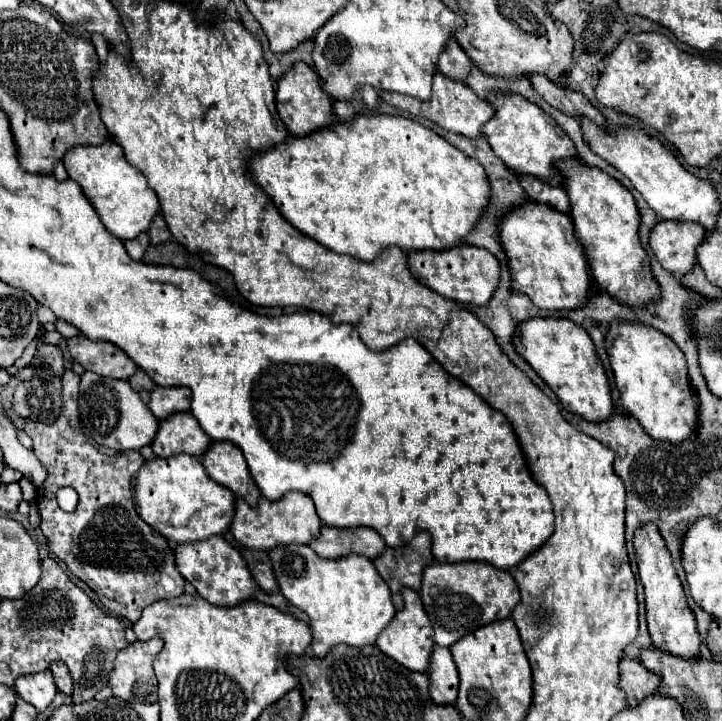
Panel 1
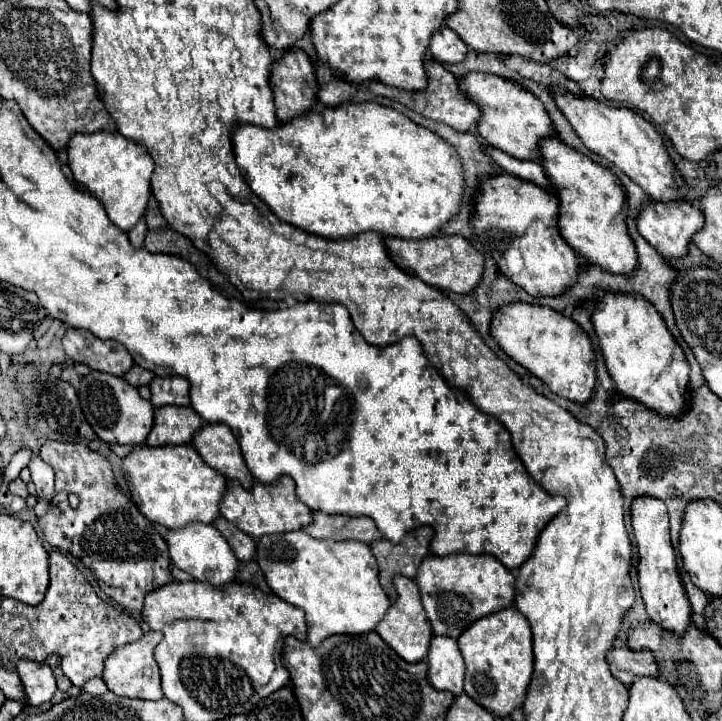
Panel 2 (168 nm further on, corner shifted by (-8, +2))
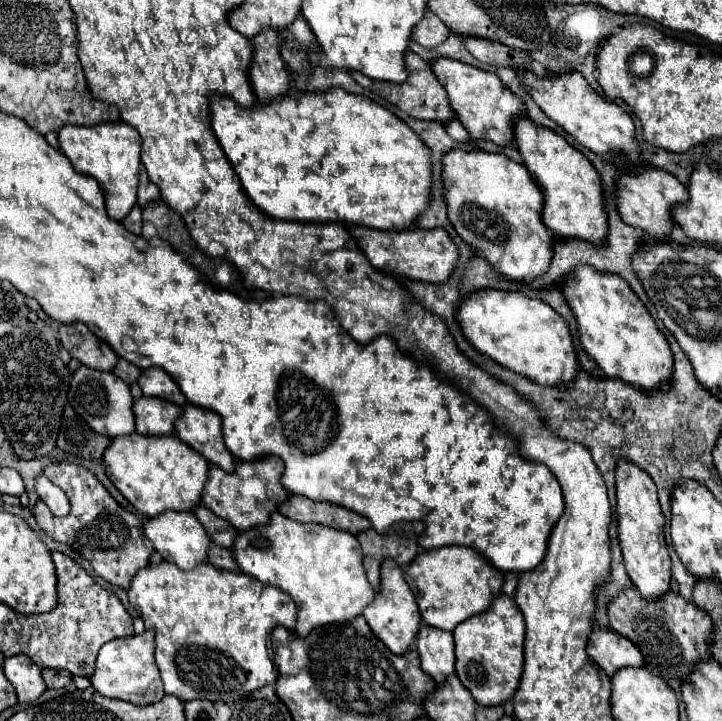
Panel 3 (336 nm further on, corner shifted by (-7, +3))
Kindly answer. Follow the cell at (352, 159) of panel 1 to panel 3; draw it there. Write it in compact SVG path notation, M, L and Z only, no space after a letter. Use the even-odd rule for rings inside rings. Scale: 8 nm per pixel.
M341 88L329 90L329 92L295 92L291 96L287 96L287 100L279 100L279 104L271 104L271 106L257 106L257 108L239 108L235 102L221 98L215 100L215 104L211 104L211 120L213 120L213 128L215 128L215 136L223 148L223 152L227 154L227 158L231 160L245 194L251 198L251 202L263 210L267 216L275 218L275 220L291 220L291 222L317 222L317 224L327 224L327 222L341 222L341 224L353 224L353 226L367 226L367 228L375 228L375 230L407 230L413 226L413 222L427 212L429 204L431 204L431 184L433 184L433 170L431 170L431 150L427 148L427 144L415 136L415 130L411 126L407 126L401 118L397 118L395 114L391 114L387 108L383 108L381 104L365 98L365 96L357 96L357 94L349 94Z

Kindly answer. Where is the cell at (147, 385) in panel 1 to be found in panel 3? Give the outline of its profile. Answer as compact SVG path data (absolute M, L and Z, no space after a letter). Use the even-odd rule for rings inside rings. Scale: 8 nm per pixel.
M119 360L119 364L113 368L113 374L117 374L121 380L125 380L127 384L133 384L133 382L137 382L137 378L141 376L141 370L135 366L135 364L131 364L131 362L127 362L127 360Z

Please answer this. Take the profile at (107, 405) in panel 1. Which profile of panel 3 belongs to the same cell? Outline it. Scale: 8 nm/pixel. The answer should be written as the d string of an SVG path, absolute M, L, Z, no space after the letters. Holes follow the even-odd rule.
M81 366L69 386L69 404L75 412L97 432L109 438L129 436L135 432L135 414L133 414L133 396L129 386L119 380L113 372L101 372L87 366Z

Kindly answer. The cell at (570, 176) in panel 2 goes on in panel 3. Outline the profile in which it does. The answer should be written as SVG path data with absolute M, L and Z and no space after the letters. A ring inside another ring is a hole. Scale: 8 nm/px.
M525 116L515 124L515 144L527 170L545 194L543 222L553 232L553 236L561 240L579 238L595 246L603 244L607 240L607 212L603 204L601 178L593 164L563 136L549 128L537 126Z

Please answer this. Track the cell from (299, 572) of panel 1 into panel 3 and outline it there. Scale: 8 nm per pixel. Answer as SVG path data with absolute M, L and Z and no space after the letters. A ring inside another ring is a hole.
M277 512L277 516L271 516L271 524L241 532L233 554L245 574L293 598L297 604L295 632L303 638L319 626L355 620L363 614L367 604L375 600L375 590L363 568L361 544L349 532L323 528L319 524L299 524Z

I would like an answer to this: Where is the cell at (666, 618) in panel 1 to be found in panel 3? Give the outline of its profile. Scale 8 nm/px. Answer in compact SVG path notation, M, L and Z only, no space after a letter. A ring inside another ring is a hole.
M629 462L617 466L617 520L619 542L623 550L625 568L645 600L659 600L671 590L671 556L667 550L663 526L665 516L657 500L657 486L653 480Z

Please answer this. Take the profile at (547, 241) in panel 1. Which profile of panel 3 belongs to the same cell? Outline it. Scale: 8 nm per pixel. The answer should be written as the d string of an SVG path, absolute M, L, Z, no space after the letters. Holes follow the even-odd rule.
M451 150L443 158L449 220L457 234L501 276L533 282L553 260L555 238L541 220L543 192L523 164L483 150Z

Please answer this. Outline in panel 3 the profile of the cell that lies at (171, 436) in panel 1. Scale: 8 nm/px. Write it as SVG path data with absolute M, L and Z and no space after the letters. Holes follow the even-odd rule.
M139 398L133 404L137 432L143 436L169 436L175 432L175 420L183 414L181 406L159 398Z

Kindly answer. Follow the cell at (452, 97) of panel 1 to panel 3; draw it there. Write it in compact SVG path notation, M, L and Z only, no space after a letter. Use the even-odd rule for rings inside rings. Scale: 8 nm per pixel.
M407 50L407 54L405 54L405 64L407 64L407 70L409 70L409 78L407 78L407 82L403 82L403 84L375 82L375 80L371 80L371 78L367 78L367 76L363 76L363 74L359 74L359 72L351 72L351 76L353 76L353 80L355 80L357 84L361 84L363 88L367 88L367 90L371 90L371 92L377 92L379 96L387 98L391 104L399 106L399 108L401 108L405 114L409 114L409 116L415 116L415 118L419 118L419 120L437 120L437 122L449 122L451 118L455 118L455 112L453 112L451 104L449 104L449 98L447 98L447 94L445 94L445 88L443 88L443 84L437 80L437 76L433 74L429 62L425 62L419 54Z

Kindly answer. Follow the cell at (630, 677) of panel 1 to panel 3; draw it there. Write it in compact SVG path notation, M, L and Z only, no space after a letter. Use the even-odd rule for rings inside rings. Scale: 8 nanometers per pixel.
M595 626L595 632L589 638L587 654L609 676L613 676L615 672L619 672L621 668L627 668L627 666L633 666L633 668L645 666L645 660L643 660L639 648L631 640L615 634L613 630L605 630L599 626Z

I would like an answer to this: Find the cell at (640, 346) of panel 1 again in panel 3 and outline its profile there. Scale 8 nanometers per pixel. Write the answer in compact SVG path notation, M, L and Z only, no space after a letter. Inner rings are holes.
M579 266L565 278L563 292L577 318L585 352L609 378L619 378L647 392L659 390L663 384L671 382L673 352L669 342L625 280L615 274L597 272L591 266Z

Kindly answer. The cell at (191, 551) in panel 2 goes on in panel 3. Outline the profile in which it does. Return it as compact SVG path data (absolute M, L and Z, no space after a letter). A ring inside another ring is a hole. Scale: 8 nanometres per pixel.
M165 512L163 516L151 518L145 524L145 536L155 544L155 550L171 564L179 566L181 570L193 570L199 564L209 562L209 546L211 538L207 536L207 530L193 512Z

